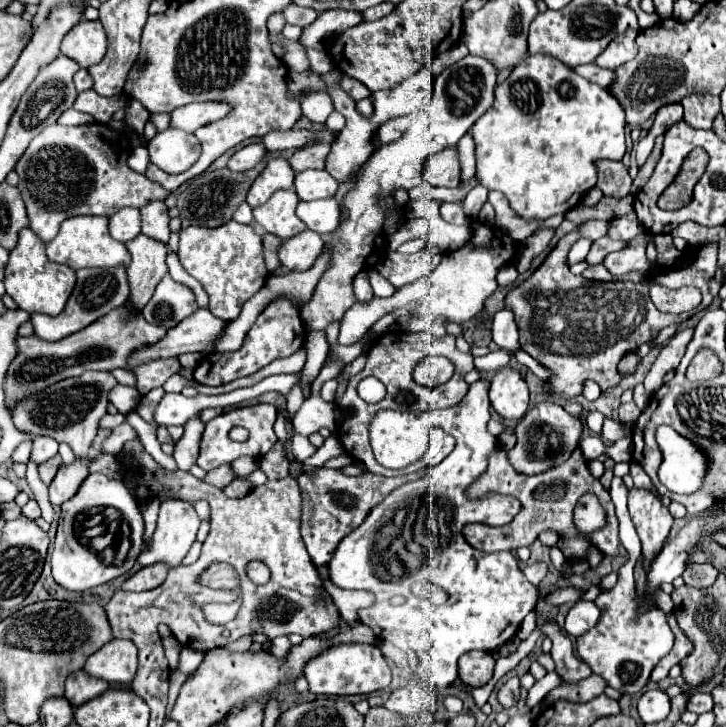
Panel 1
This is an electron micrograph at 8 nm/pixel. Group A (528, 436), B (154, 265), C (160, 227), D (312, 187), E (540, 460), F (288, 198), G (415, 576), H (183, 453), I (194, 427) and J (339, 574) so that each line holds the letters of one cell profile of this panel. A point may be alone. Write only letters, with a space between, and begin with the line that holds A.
A E
B
C
D
F
G J
H I

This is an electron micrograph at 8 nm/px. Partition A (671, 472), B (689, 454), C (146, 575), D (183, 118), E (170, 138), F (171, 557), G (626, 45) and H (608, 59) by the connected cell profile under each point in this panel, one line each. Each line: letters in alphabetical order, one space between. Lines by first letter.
A B
C
D
E
F
G H

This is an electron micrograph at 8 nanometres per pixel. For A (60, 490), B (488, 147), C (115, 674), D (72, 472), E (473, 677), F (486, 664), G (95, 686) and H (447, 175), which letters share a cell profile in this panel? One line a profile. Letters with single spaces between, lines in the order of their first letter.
A D
B
C
E F
G
H

